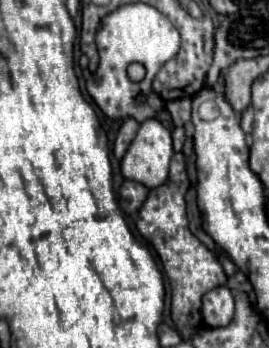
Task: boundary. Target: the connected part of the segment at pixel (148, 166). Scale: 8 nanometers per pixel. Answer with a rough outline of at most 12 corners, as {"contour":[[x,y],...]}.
{"contour":[[140,124],[120,162],[122,176],[148,188],[168,178],[172,132]]}

